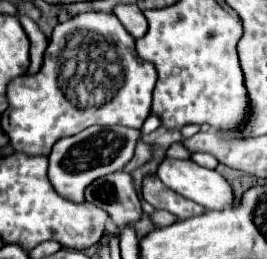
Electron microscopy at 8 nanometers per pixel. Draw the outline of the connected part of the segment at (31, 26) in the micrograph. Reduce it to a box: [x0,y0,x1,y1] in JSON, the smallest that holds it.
[19,16,47,72]

